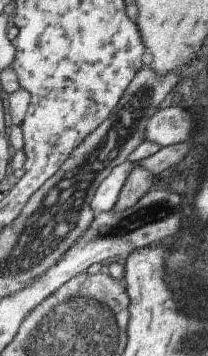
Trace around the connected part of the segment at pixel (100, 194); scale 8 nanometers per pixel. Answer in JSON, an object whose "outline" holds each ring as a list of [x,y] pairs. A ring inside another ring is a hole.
{"outline":[[[131,161],[119,164],[119,166],[99,184],[97,192],[95,192],[93,200],[91,200],[91,208],[93,208],[93,211],[96,213],[105,213],[110,212],[114,208],[119,194],[134,166],[135,164]]]}

